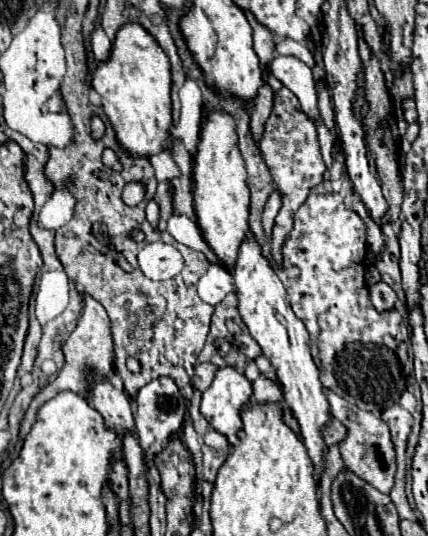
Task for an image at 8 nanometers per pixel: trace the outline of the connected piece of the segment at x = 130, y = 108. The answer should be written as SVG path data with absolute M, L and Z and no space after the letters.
M129 22L117 30L111 52L109 52L109 60L105 60L105 64L97 64L97 70L93 74L93 88L103 96L103 110L115 128L117 140L121 142L121 146L129 150L129 154L149 156L155 152L163 152L167 148L167 138L169 138L169 128L171 128L169 58L165 56L157 40L153 40L153 36L145 28L141 28L141 24Z

